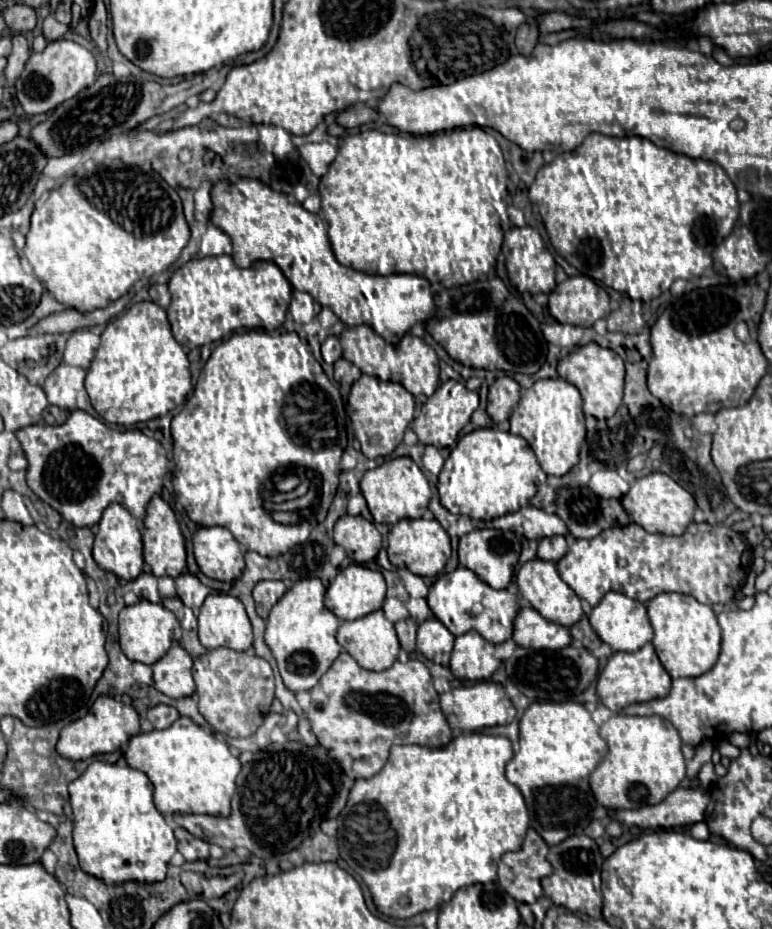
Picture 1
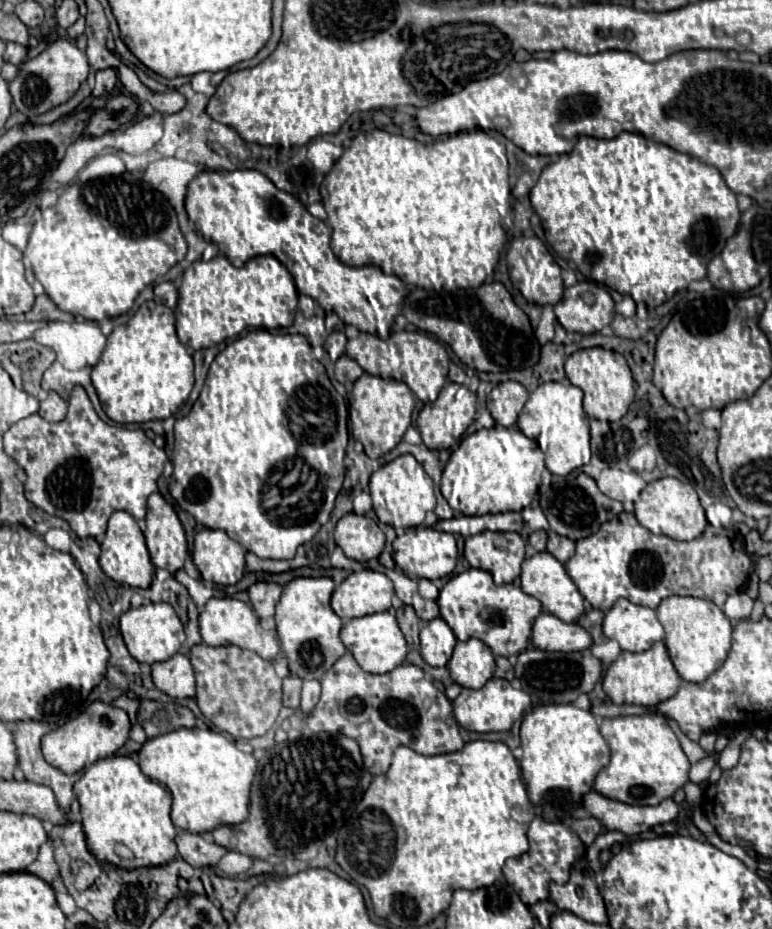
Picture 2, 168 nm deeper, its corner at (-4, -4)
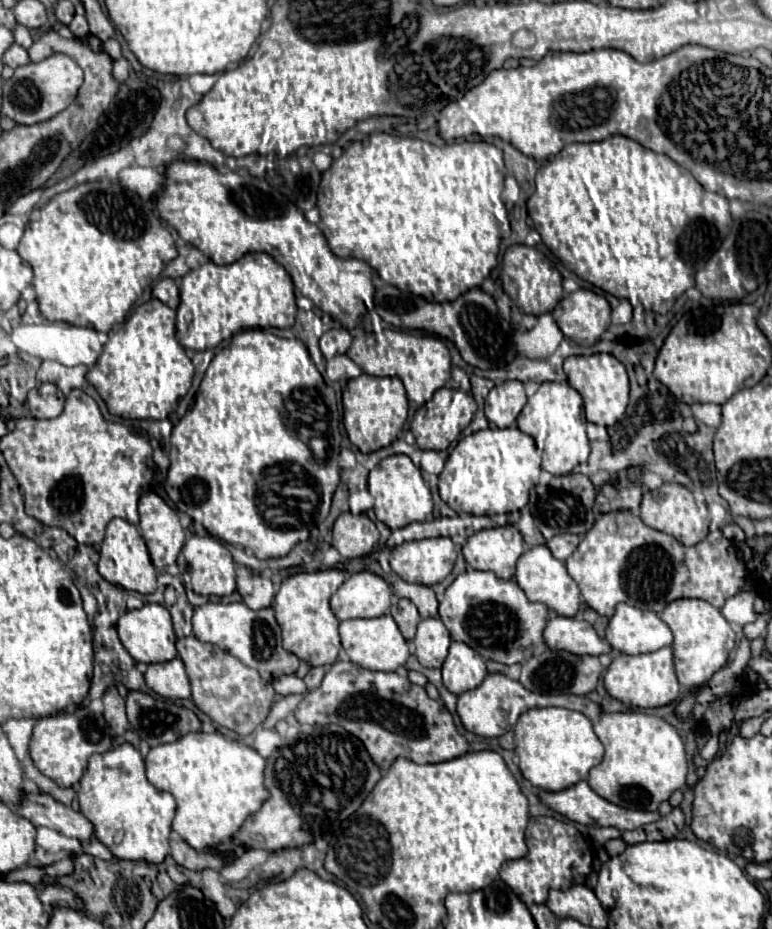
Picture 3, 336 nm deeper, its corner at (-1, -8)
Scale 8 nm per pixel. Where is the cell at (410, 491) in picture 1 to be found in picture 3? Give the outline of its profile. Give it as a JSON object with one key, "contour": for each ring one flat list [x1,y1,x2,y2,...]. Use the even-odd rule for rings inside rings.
{"contour":[[395,454,385,460,381,460,371,472,369,472,369,492,375,498,375,516,383,524,387,524,391,530,399,530,409,526,411,522,425,522,431,518,433,512,433,500,429,486,425,484,421,470,411,462,405,454]]}

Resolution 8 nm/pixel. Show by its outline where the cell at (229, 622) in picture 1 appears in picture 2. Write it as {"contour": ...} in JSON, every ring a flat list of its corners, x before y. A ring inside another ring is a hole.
{"contour":[[212,598,212,600,208,600,204,610,200,612,198,626,200,626,202,640,210,646,234,644,238,648,256,652,260,658,270,660,270,662,274,662,282,656,282,648,280,648,280,642,276,638,274,628,270,628,270,632,264,630,264,626,260,624,260,618,256,616,254,608,240,602,240,600,234,600,234,598]]}

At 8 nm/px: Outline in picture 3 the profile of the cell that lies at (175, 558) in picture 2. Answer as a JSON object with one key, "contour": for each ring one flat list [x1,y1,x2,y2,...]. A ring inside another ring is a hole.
{"contour":[[147,492,139,500,139,516,139,528,145,536,153,566,163,570,169,564,175,564,185,542,185,532,177,514,165,504,161,496]]}

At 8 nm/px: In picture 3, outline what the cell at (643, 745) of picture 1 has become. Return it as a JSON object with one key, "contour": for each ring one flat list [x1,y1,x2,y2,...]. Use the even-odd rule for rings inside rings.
{"contour":[[643,712,601,714,595,722,595,734,607,750,607,760,603,756,603,762,589,772,587,782,601,798,623,808,653,812,675,790,685,786,689,772,685,744,663,718]]}

